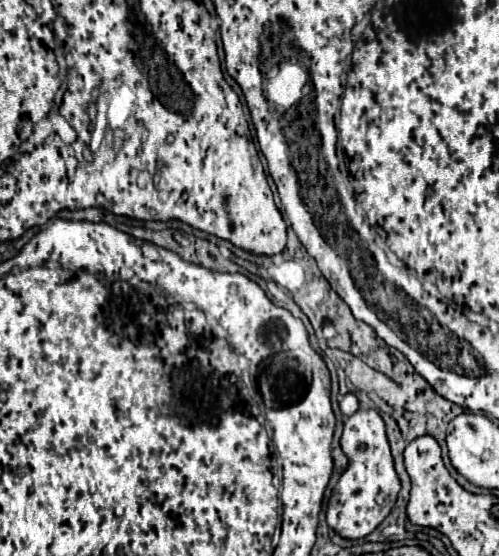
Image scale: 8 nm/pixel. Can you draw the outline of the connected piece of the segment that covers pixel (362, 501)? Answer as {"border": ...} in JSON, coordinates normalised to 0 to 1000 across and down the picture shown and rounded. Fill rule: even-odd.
{"border":[[[693,709],[681,719],[681,737],[685,745],[701,748],[689,759],[689,777],[681,788],[685,809],[701,824],[701,835],[693,849],[681,856],[665,885],[665,896],[653,917],[653,935],[657,935],[657,946],[685,968],[721,971],[745,960],[754,946],[782,924],[802,885],[802,863],[790,845],[782,802],[774,791],[770,755],[762,752],[762,745],[749,737],[717,737],[717,716],[709,709]]]}

